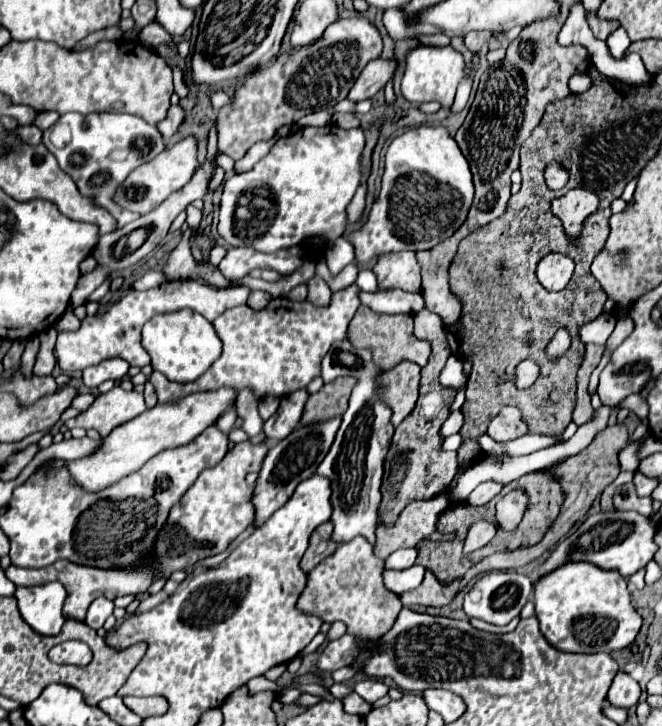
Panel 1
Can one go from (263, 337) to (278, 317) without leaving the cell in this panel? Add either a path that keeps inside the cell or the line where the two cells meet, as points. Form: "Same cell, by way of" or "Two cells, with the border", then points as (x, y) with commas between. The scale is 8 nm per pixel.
Same cell, by way of (259, 333)

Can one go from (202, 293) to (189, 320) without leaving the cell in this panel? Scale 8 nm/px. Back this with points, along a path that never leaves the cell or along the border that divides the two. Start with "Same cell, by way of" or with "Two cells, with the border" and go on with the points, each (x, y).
Two cells, with the border (150, 321), (156, 314), (189, 308), (194, 310), (194, 312), (198, 312), (198, 314), (201, 314), (212, 323)

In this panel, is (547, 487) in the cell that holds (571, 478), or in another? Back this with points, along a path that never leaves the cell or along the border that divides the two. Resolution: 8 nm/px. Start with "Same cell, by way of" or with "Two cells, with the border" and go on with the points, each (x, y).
Two cells, with the border (541, 542), (546, 532), (558, 519), (565, 502), (565, 494), (563, 493), (561, 482), (558, 480), (558, 477), (555, 477), (550, 468)

